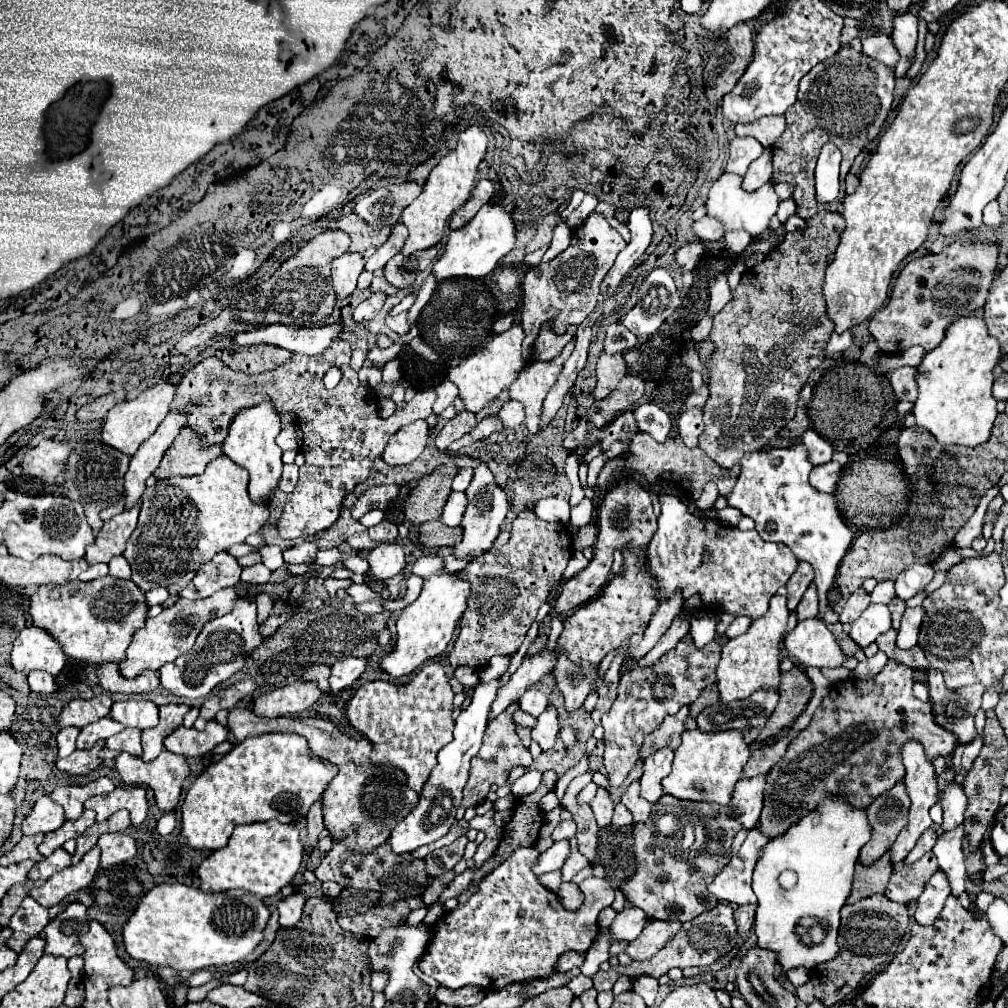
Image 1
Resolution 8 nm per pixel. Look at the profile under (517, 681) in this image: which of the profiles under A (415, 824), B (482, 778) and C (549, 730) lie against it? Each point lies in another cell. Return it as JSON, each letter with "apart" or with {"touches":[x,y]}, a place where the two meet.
{"A":{"touches":[491,703]},"B":{"touches":[503,712]},"C":"apart"}

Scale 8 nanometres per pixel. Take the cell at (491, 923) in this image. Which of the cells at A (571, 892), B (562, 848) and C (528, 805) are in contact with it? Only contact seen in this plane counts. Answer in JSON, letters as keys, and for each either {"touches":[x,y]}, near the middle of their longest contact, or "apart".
{"A":{"touches":[578,907]},"B":{"touches":[534,865]},"C":{"touches":[493,869]}}

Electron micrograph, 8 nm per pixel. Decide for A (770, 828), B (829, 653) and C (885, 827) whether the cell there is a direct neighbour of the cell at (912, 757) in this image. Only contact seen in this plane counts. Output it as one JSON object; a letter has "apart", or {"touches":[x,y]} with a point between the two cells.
{"A":{"touches":[902,759]},"B":"apart","C":{"touches":[907,814]}}

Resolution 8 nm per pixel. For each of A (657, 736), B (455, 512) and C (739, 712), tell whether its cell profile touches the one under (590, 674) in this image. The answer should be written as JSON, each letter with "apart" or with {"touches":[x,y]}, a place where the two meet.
{"A":"apart","B":"apart","C":"apart"}

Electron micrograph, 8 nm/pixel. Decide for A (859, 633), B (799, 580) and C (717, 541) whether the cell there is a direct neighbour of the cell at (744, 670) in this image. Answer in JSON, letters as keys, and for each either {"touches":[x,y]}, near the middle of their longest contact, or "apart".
{"A":"apart","B":{"touches":[786,604]},"C":{"touches":[767,608]}}

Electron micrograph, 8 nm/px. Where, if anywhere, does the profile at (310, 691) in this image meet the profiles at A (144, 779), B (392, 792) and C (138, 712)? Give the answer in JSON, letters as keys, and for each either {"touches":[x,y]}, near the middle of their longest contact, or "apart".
{"A":"apart","B":{"touches":[273,717]},"C":"apart"}

